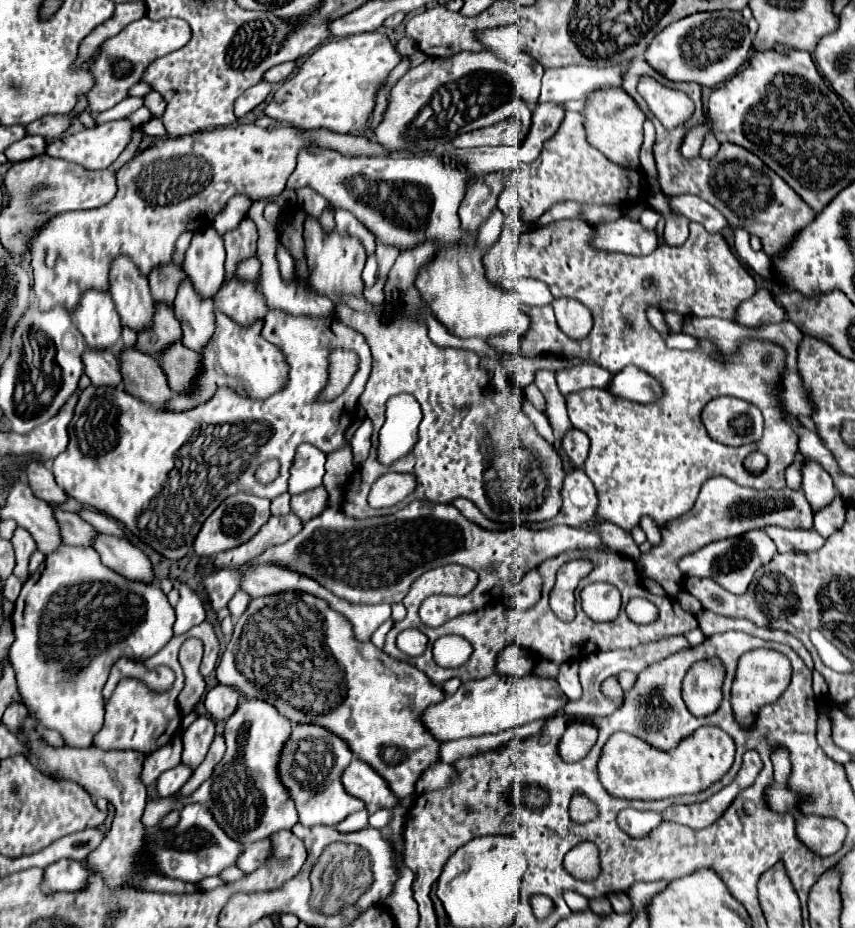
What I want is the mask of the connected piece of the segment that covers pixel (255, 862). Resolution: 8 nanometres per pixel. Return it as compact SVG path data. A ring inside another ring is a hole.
M270 839L252 843L252 845L244 845L242 853L236 859L236 867L242 869L244 873L252 873L256 867L264 863L268 853L270 853Z

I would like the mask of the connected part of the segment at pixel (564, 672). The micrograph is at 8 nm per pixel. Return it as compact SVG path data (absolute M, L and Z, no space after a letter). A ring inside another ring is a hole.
M566 661L560 665L560 673L558 673L558 683L562 687L562 691L574 701L580 699L582 687L580 687L580 679L578 679L578 661Z

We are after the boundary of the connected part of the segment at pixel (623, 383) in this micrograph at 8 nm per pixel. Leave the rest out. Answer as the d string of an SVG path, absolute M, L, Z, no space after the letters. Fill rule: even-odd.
M626 367L618 375L614 375L608 385L608 391L614 397L622 397L636 403L652 403L656 401L656 397L660 397L660 385L656 383L656 379L636 367Z

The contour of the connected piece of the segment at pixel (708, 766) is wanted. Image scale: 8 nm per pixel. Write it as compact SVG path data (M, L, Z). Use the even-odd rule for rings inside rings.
M704 725L686 737L674 751L660 751L628 733L614 733L602 749L598 777L602 787L620 799L666 799L698 793L718 781L734 761L734 741L722 729Z

